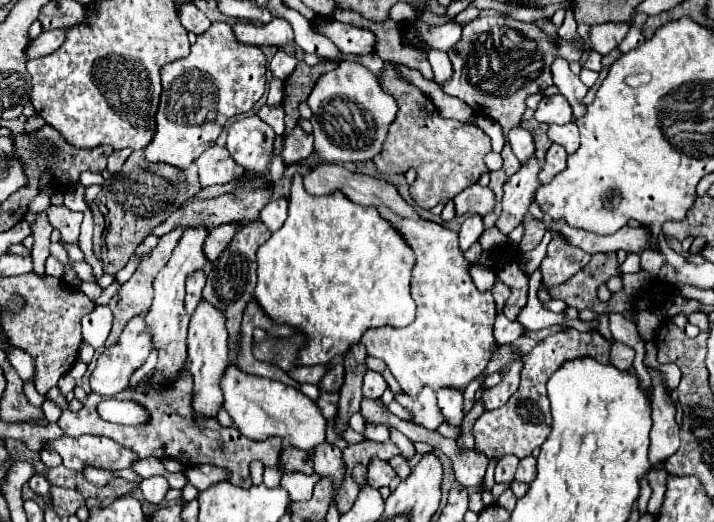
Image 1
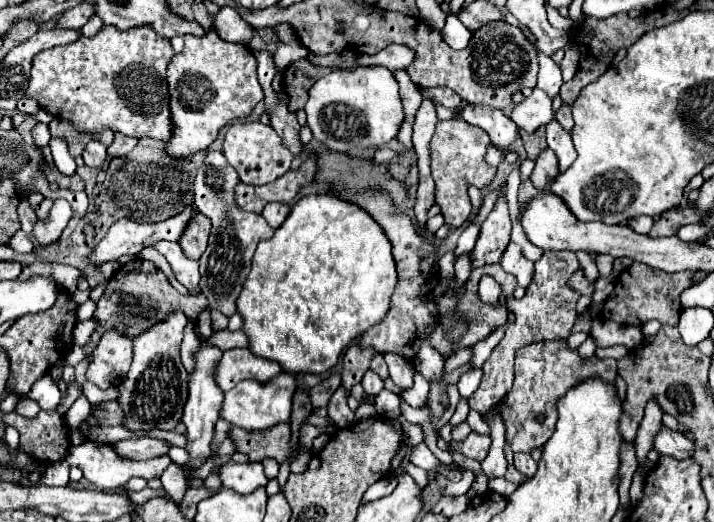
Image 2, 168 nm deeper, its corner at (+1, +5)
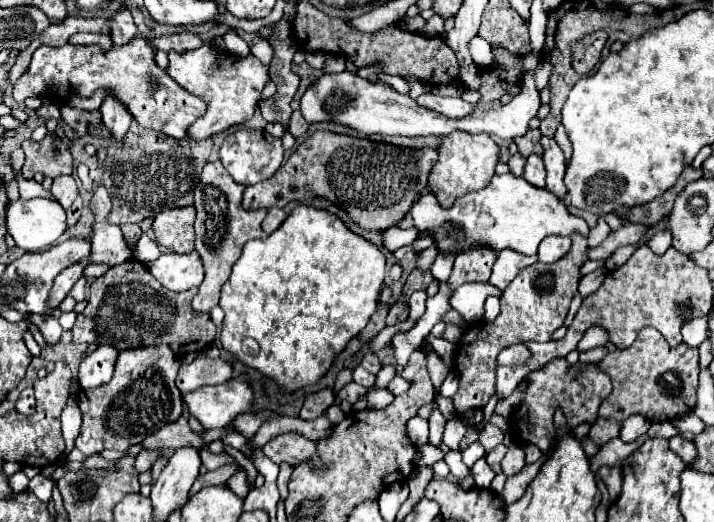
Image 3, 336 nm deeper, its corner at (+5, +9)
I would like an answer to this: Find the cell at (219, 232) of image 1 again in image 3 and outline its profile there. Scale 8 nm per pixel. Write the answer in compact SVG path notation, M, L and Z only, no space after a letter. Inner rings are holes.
M173 208L159 212L153 220L155 242L169 248L177 254L187 254L195 250L193 244L193 222L195 222L195 208Z

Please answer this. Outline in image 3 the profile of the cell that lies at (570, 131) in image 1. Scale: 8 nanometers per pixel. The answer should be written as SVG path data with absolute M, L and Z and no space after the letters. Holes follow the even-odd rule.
M543 136L541 138L541 146L545 150L543 154L543 162L545 162L545 170L547 170L547 190L553 192L555 196L559 196L559 200L565 198L567 190L565 190L565 184L563 184L563 176L565 176L565 156L561 152L561 148L557 146L557 142L553 138L547 138Z

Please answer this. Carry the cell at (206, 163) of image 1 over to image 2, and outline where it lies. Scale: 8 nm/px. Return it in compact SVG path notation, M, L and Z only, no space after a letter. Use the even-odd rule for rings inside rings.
M207 152L203 166L195 176L195 204L197 210L211 218L213 228L209 236L209 246L201 256L201 282L199 288L207 296L209 306L217 308L225 316L233 316L237 312L237 296L241 294L241 286L245 284L251 268L251 258L261 240L269 240L273 236L273 228L265 222L261 214L249 214L239 210L233 204L233 188L239 182L237 172L233 172L231 164L225 160L223 152Z

